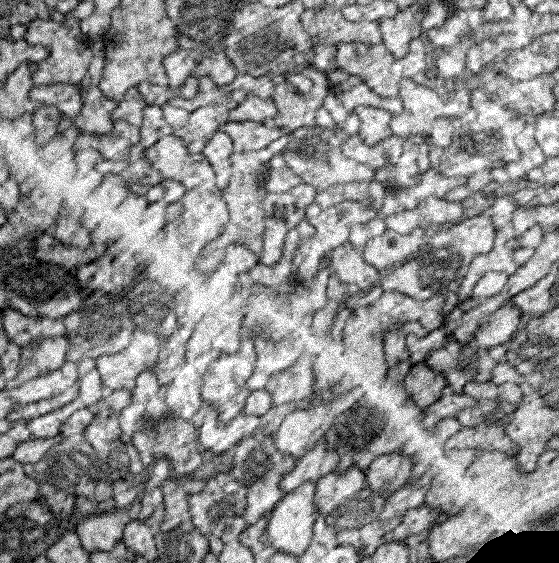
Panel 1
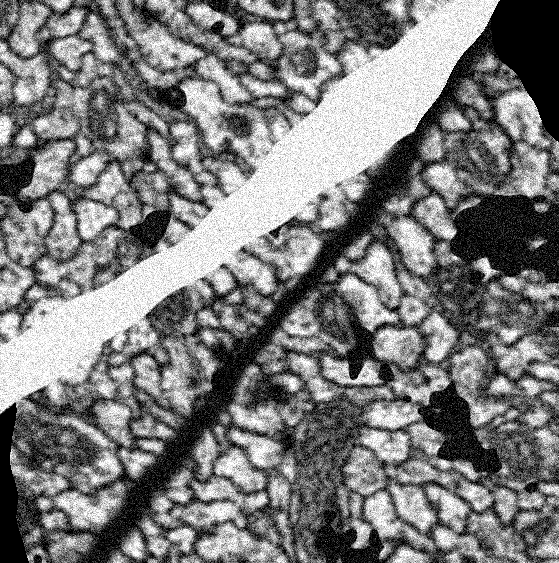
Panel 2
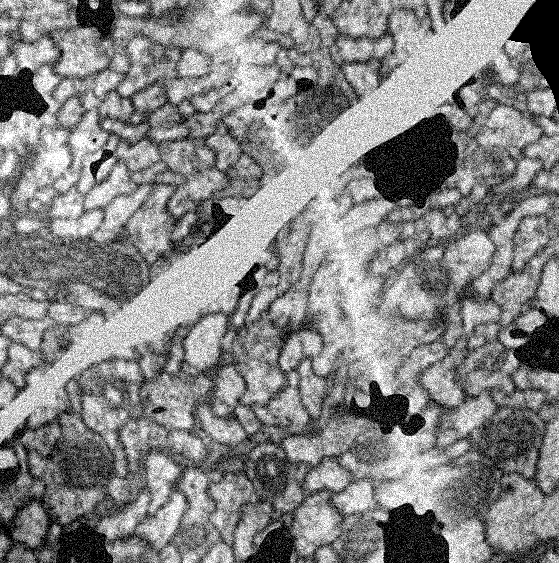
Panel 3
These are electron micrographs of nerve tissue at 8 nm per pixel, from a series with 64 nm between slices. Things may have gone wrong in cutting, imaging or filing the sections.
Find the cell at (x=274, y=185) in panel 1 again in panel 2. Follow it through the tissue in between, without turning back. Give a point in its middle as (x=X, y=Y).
(x=207, y=317)

